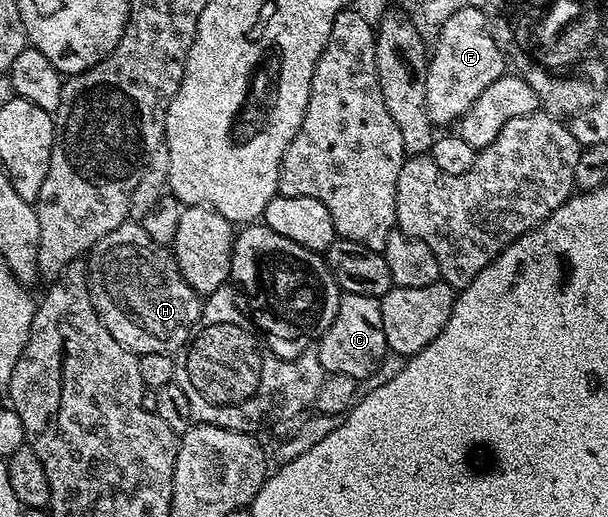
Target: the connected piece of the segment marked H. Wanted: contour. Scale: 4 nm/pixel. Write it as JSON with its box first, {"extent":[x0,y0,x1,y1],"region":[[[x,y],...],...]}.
{"extent":[87,221,202,356],"region":[[[126,221],[119,225],[119,229],[111,229],[107,237],[103,237],[87,252],[87,270],[91,305],[95,305],[95,313],[99,313],[107,333],[111,333],[119,345],[136,356],[147,353],[168,355],[180,352],[190,342],[191,332],[201,317],[202,296],[187,285],[177,262],[173,260],[172,250],[151,241],[140,222]]]}

